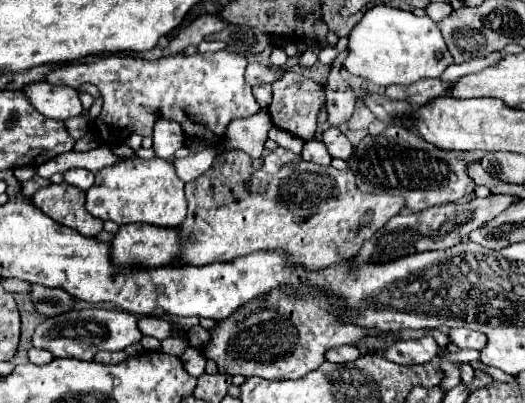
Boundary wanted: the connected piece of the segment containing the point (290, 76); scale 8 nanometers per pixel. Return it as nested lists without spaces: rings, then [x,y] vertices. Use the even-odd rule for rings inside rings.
[[[286,72],[278,82],[272,84],[272,90],[274,90],[274,96],[272,96],[272,104],[270,104],[268,112],[270,112],[270,118],[272,118],[274,126],[302,138],[304,142],[312,140],[314,132],[316,132],[318,112],[320,112],[320,108],[324,106],[324,100],[326,100],[324,86],[320,86],[318,82],[314,82],[310,78],[304,78],[300,74]]]

